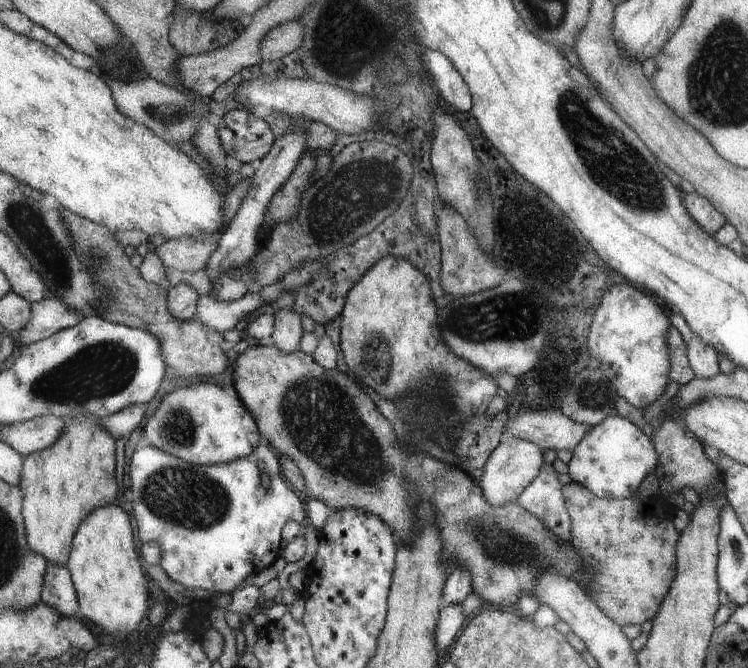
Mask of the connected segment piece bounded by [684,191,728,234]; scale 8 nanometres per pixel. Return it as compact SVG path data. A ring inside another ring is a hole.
M694 191L684 193L684 195L688 212L707 233L714 234L716 231L720 231L728 222L724 214L701 193Z

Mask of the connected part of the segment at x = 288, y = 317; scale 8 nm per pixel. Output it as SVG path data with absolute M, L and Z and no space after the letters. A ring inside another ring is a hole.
M286 307L276 310L274 318L276 327L269 342L285 353L298 350L303 333L301 316L296 311Z

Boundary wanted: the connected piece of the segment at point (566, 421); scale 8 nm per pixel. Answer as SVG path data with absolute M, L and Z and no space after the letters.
M515 406L510 411L505 431L518 439L537 444L542 450L553 448L559 451L566 448L572 451L592 428L589 424L578 424L558 410L528 410L523 413Z

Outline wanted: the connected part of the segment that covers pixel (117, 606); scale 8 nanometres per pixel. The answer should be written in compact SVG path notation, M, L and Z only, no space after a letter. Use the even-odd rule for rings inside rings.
M106 505L96 511L89 512L86 519L78 527L78 534L74 541L69 564L50 562L46 575L43 602L57 608L64 616L80 615L86 620L102 627L111 636L124 638L129 632L134 632L140 626L148 610L148 580L144 578L144 570L140 566L136 546L134 546L134 532L130 526L128 514L120 506Z

